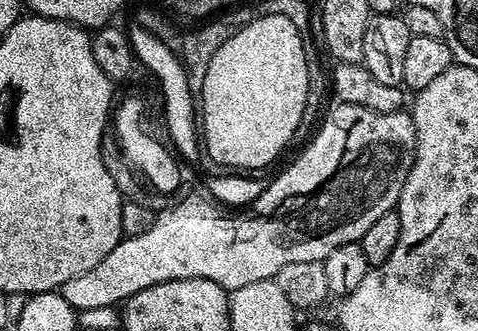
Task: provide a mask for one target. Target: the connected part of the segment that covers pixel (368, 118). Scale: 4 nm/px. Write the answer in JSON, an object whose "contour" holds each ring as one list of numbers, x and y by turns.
{"contour":[[337,103,329,112,327,111,324,112,324,115,326,114,325,124,318,129,317,136,302,149,301,156,286,171,279,172,273,180,270,178,264,193,247,209,230,209,228,206,214,201,205,193,189,195,182,203,177,203,174,207,173,204,166,206,164,211,158,211,154,214,153,224,151,229,147,229,147,233,139,233,139,237,131,237,130,239,123,237,115,245,115,249,111,249,111,253,107,253,107,257,103,257,103,261,99,261,99,265,95,265,95,269,87,269,87,273,79,273,79,277,71,277,71,281,63,284,59,288,59,293,67,301,67,305,71,305,73,310,78,313,87,309,117,307,124,304,125,300,131,298,135,293,139,293,143,289,151,289,151,285,159,285,163,281,179,281,180,279,215,281,215,285,219,285,224,291,231,293,235,289,243,289,243,285,251,285,254,281,275,279,283,265,301,261,324,261,328,255,335,253,335,249,339,249,339,245,358,242,363,237,363,233,367,233,367,229,371,229,371,224,378,217,383,217,383,213,394,210,397,206,399,197,403,193,403,185,407,181,407,173,411,173,411,165,415,161,415,153,417,152,415,125,412,114,406,113,404,110,395,113,375,113,371,109,363,109,359,105]]}

